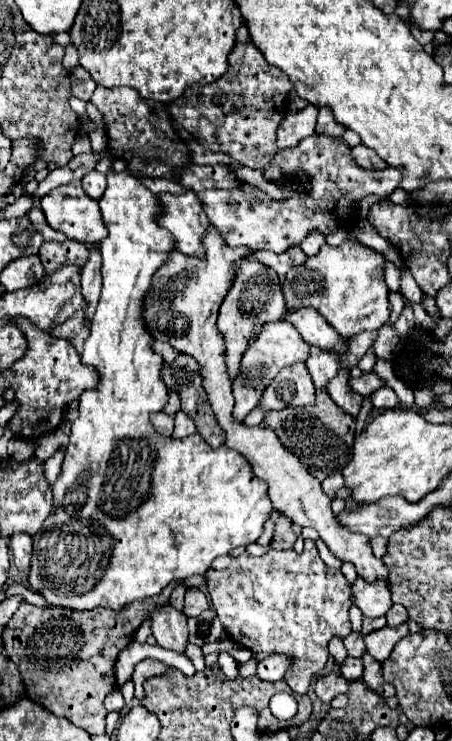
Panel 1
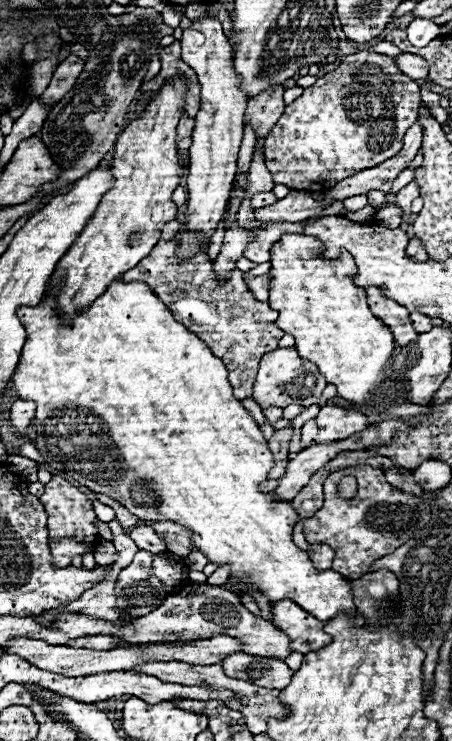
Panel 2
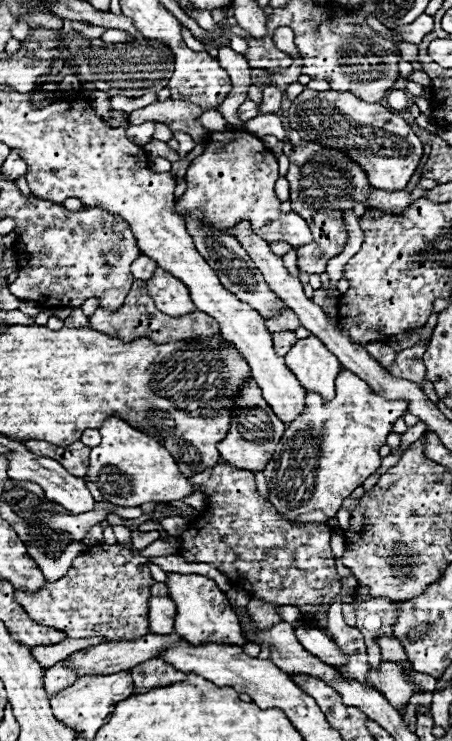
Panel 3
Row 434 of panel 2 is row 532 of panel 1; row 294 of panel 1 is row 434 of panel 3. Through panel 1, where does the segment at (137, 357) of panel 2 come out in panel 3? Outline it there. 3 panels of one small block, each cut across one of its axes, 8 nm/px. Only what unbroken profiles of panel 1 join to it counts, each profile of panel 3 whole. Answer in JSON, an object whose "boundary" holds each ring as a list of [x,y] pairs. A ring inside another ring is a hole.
{"boundary":[[[106,418],[100,426],[102,442],[90,452],[88,480],[96,484],[104,500],[118,506],[142,506],[146,502],[182,500],[192,492],[192,482],[184,478],[170,452],[150,436],[132,428],[122,418]]]}

